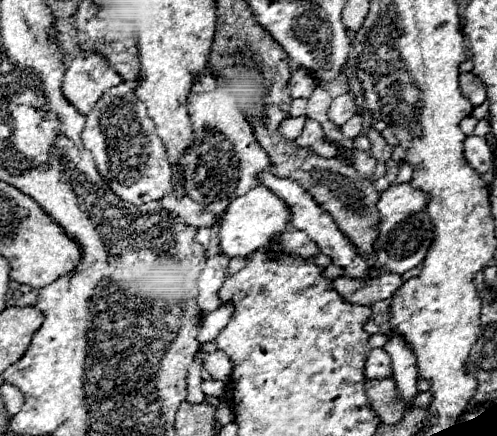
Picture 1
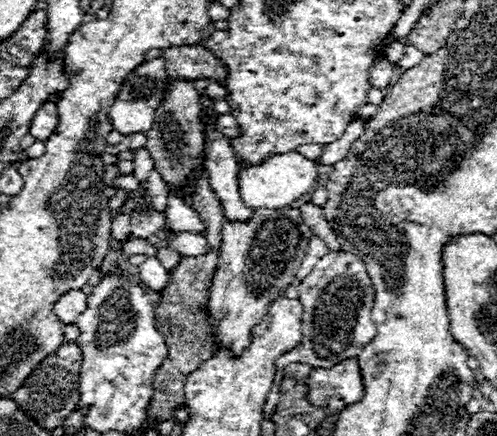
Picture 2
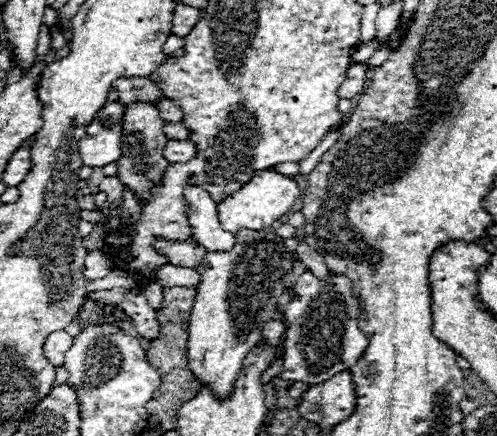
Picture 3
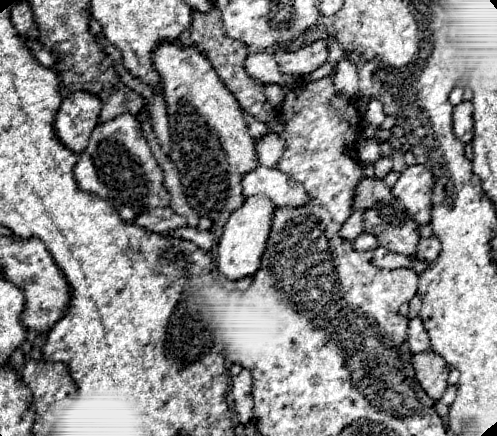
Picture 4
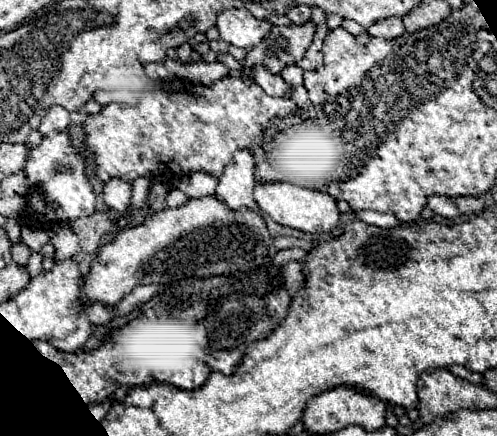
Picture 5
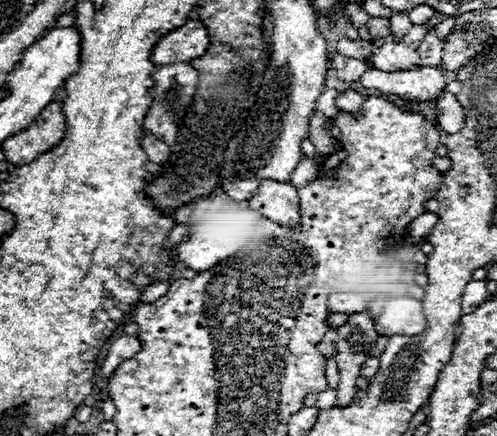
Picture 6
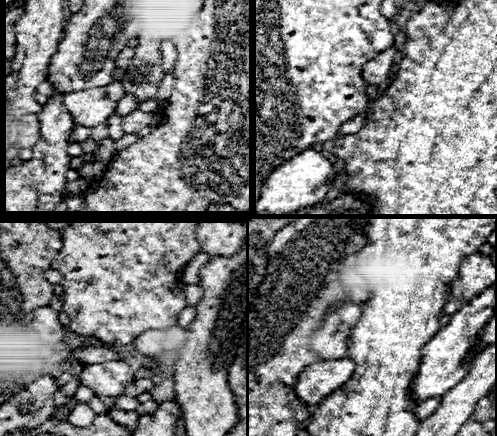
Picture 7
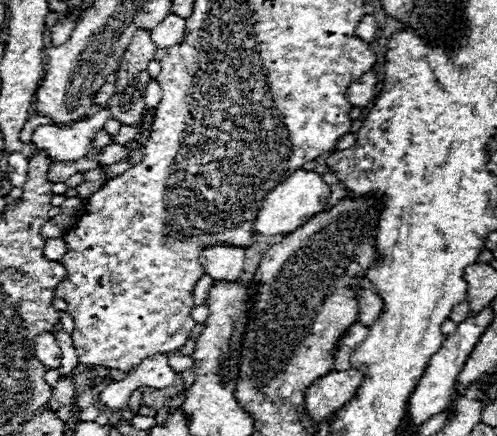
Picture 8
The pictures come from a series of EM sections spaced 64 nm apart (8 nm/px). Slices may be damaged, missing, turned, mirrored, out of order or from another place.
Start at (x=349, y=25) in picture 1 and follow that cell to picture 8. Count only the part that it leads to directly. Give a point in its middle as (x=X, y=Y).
(x=48, y=350)

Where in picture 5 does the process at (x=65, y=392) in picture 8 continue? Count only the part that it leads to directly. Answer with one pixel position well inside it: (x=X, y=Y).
(x=15, y=185)

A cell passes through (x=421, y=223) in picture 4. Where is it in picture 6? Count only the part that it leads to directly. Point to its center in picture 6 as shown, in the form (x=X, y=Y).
(x=401, y=315)

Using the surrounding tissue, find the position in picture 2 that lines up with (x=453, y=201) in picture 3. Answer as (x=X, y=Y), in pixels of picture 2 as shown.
(x=477, y=200)

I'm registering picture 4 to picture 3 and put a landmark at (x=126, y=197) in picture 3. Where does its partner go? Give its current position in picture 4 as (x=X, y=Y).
(x=360, y=163)

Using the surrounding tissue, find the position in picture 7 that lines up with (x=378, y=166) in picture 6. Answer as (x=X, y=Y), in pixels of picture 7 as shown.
(x=119, y=270)

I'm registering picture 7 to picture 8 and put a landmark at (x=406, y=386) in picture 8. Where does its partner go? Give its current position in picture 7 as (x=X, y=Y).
(x=398, y=375)

